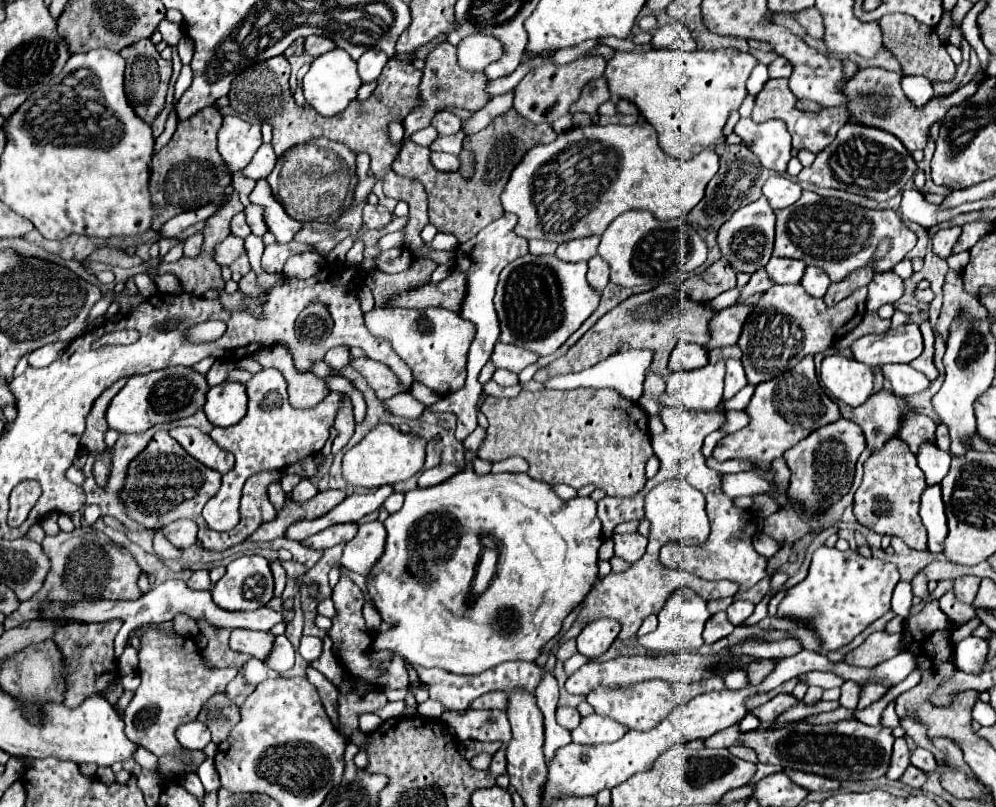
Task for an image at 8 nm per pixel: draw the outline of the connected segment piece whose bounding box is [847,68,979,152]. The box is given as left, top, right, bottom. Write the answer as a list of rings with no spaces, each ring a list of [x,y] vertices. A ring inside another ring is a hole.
[[[865,68],[865,70],[857,70],[853,80],[847,82],[847,96],[851,98],[851,104],[849,104],[849,110],[853,114],[853,120],[861,122],[861,124],[867,124],[867,126],[877,126],[877,128],[883,128],[891,134],[895,134],[909,152],[913,150],[923,150],[925,148],[925,138],[927,138],[927,132],[929,132],[929,126],[941,118],[945,118],[947,110],[955,104],[961,104],[963,100],[967,100],[969,96],[975,94],[977,90],[977,84],[979,80],[971,80],[969,84],[961,86],[959,90],[955,90],[953,94],[949,96],[941,96],[941,98],[931,98],[931,102],[927,102],[927,106],[923,108],[917,108],[901,90],[899,86],[901,82],[901,76],[897,72],[889,72],[889,70],[883,70],[883,68]],[[853,94],[859,94],[861,96],[861,102],[865,102],[863,108],[853,108]]]

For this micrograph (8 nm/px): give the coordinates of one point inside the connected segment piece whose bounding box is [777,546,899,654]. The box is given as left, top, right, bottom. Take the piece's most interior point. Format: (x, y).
(844, 592)

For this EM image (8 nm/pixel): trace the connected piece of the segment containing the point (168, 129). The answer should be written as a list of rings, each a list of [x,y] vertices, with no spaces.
[[[169,116],[169,118],[167,118],[167,124],[165,124],[163,134],[155,140],[155,152],[157,152],[159,148],[163,148],[163,146],[171,140],[171,136],[173,136],[173,132],[175,132],[175,126],[177,126],[177,116]]]

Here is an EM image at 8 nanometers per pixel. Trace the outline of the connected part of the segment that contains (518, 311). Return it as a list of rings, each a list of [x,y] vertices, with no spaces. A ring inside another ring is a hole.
[[[521,256],[507,264],[499,274],[497,294],[495,294],[495,310],[501,322],[501,342],[521,346],[525,350],[535,352],[537,356],[553,354],[585,320],[593,314],[599,304],[599,294],[589,286],[587,278],[587,262],[563,262],[557,256]]]

